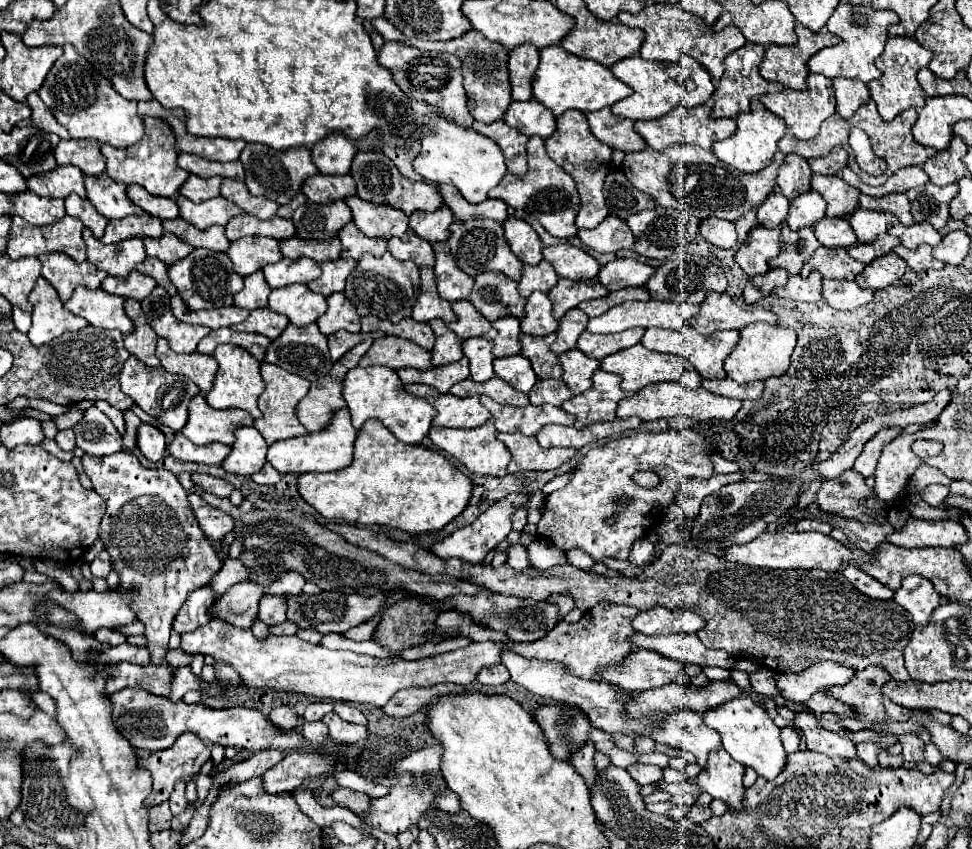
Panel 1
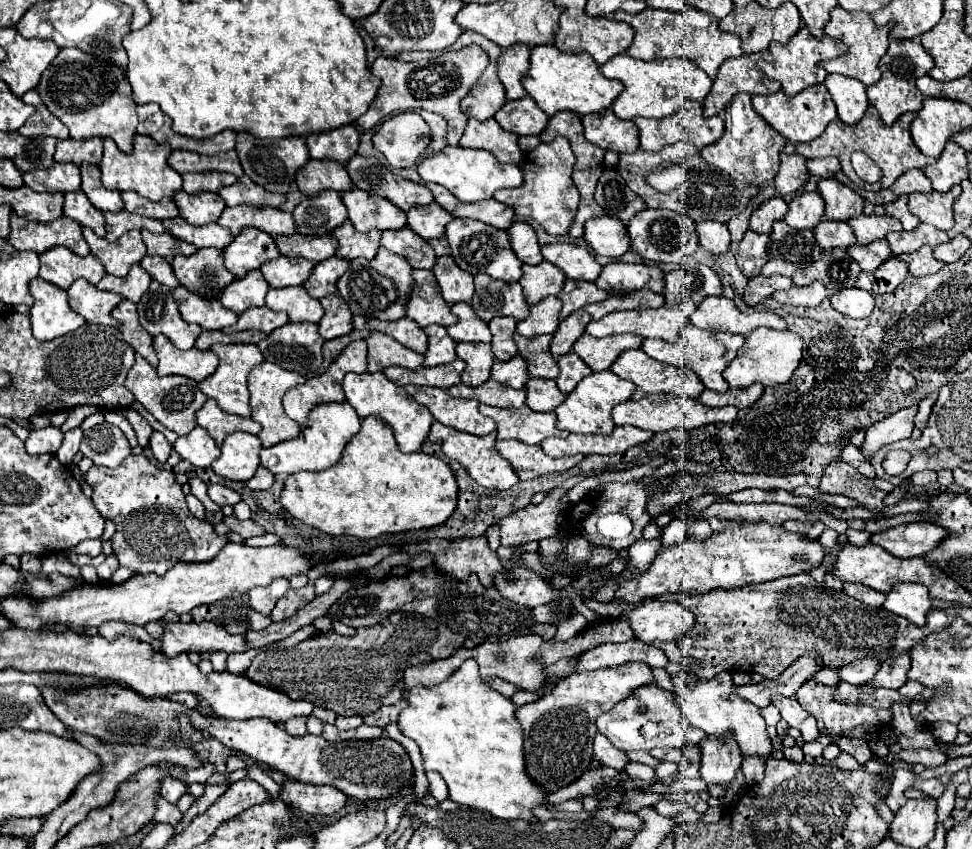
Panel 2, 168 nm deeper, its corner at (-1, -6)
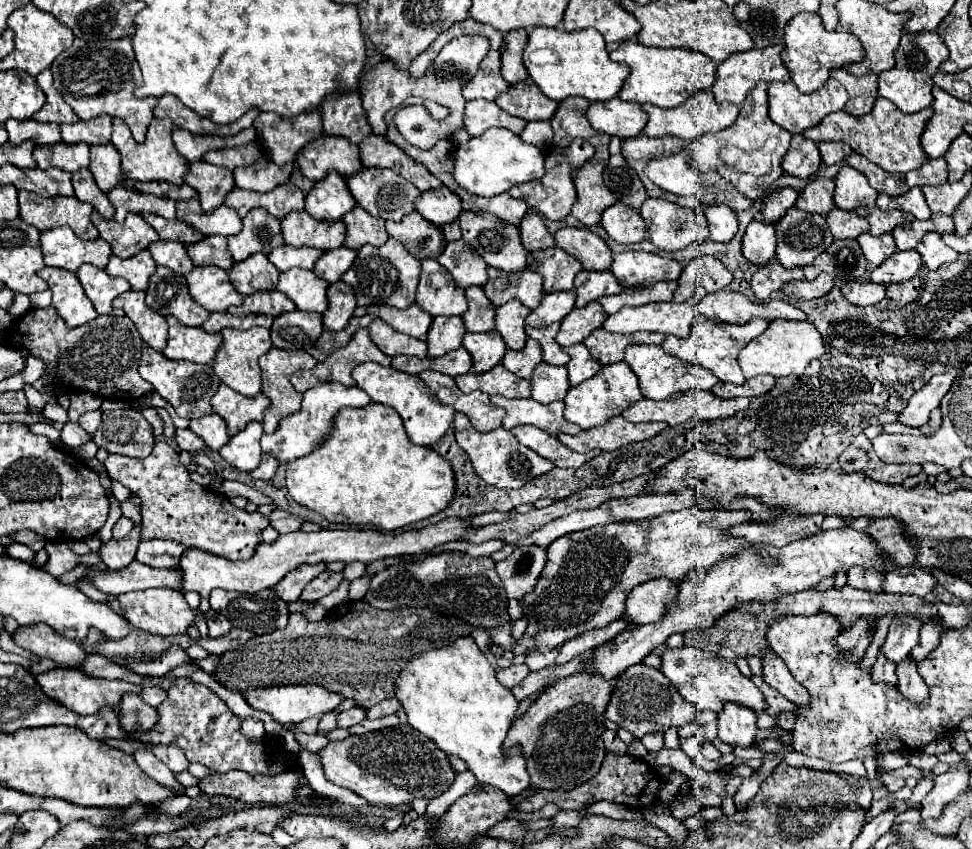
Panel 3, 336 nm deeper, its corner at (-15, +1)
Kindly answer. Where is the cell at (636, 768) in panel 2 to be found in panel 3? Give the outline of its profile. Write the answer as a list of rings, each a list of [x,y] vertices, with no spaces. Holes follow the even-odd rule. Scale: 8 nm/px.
[[[660,733],[646,735],[646,737],[640,739],[640,741],[642,741],[642,745],[644,745],[650,753],[656,753],[656,751],[660,751],[660,749],[664,747],[664,743],[662,743],[662,735],[660,735]]]

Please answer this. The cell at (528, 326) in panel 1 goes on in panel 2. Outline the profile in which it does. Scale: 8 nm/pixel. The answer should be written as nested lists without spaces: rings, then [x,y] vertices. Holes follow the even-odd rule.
[[[548,296],[542,302],[530,306],[530,316],[526,320],[520,320],[516,326],[516,332],[530,338],[538,334],[554,334],[558,328],[558,310],[562,308],[562,302],[556,296]]]

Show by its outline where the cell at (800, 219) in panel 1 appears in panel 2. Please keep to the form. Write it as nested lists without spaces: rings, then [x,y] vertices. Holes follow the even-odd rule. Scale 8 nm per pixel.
[[[804,192],[792,198],[790,210],[784,216],[784,222],[796,230],[814,228],[824,214],[824,200],[818,192]]]

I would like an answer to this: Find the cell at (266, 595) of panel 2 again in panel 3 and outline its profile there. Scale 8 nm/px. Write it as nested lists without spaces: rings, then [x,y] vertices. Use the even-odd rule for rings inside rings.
[[[318,563],[318,565],[304,565],[296,571],[292,571],[290,575],[286,575],[276,587],[272,587],[272,591],[276,593],[278,599],[286,601],[286,603],[292,603],[292,601],[298,601],[300,597],[300,591],[306,587],[306,583],[310,583],[316,575],[320,575],[322,571],[326,569],[324,563]]]

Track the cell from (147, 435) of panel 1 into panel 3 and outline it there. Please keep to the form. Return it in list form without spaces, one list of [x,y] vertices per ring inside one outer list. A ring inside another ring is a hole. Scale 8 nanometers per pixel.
[[[176,429],[174,441],[182,451],[188,451],[188,453],[198,453],[204,449],[204,441],[198,439],[190,429]]]

